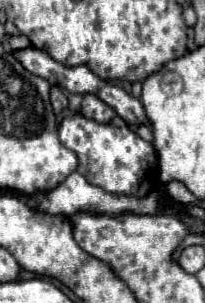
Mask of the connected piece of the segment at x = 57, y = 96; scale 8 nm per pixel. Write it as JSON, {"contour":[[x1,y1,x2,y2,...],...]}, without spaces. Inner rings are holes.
{"contour":[[51,87,51,103,53,103,53,111,59,113,67,109,67,95,59,87]]}

